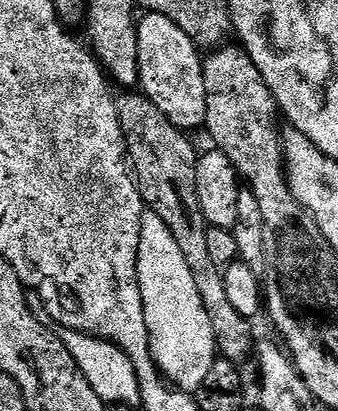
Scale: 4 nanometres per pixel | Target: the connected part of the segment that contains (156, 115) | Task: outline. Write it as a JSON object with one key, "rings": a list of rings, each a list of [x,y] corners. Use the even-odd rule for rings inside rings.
{"rings":[[[121,91],[115,97],[117,114],[121,130],[125,136],[125,152],[131,166],[133,180],[137,182],[137,190],[141,200],[145,202],[148,212],[159,215],[163,223],[171,231],[175,244],[191,270],[195,279],[195,287],[199,290],[199,299],[203,299],[203,307],[211,319],[211,331],[217,340],[220,356],[226,361],[244,366],[245,360],[255,353],[255,340],[250,318],[239,315],[228,299],[223,287],[225,278],[222,266],[216,265],[210,258],[207,248],[207,231],[205,216],[199,207],[199,191],[195,187],[195,167],[199,149],[189,142],[190,134],[184,129],[175,127],[150,97],[140,91]]]}

